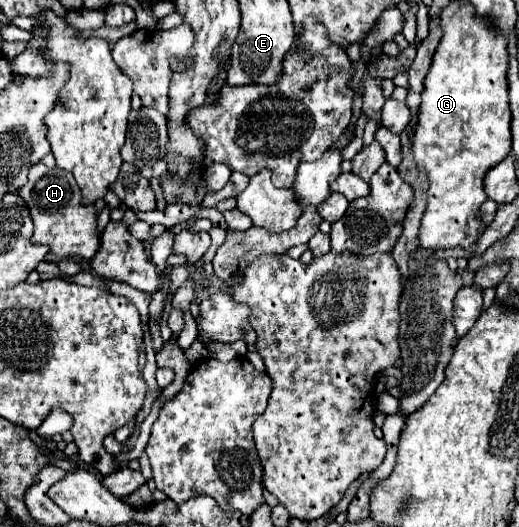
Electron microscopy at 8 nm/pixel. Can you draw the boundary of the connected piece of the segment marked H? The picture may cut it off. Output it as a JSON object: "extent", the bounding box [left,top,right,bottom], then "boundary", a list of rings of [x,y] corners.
{"extent":[18,163,100,259],"boundary":[[[36,163],[30,167],[28,183],[18,189],[18,195],[24,199],[26,207],[30,209],[34,221],[34,235],[32,243],[48,245],[50,253],[58,255],[60,259],[66,257],[82,257],[92,259],[100,247],[96,235],[96,209],[94,205],[82,205],[82,193],[74,181],[74,177],[64,169],[50,169],[44,163]]]}

